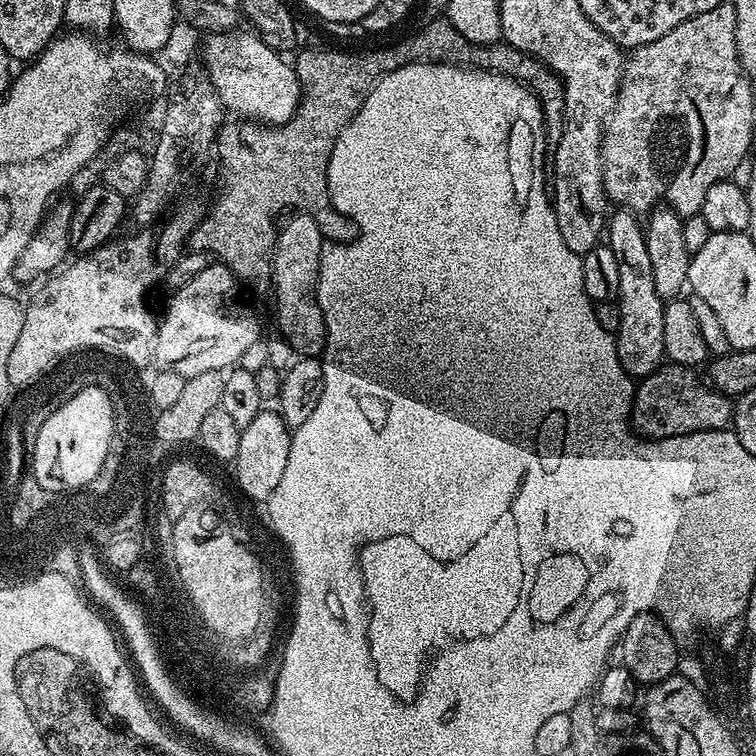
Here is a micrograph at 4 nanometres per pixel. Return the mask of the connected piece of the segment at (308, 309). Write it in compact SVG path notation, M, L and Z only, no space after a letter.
M292 214L279 225L276 247L272 249L270 296L276 299L276 324L297 357L319 357L324 351L326 326L316 301L316 279L325 243L326 238L312 216Z

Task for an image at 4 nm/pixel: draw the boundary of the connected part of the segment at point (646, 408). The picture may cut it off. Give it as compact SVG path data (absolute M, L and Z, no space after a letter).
M668 362L654 369L649 376L643 377L642 384L648 388L637 387L636 396L632 400L630 417L632 431L637 436L645 440L661 440L667 436L685 436L695 432L719 432L731 425L733 401L719 388L705 382L701 377L700 381L692 372L695 371L691 367Z

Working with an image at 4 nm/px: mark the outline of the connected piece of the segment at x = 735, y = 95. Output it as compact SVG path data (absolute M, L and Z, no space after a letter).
M721 2L714 6L706 14L698 14L682 26L674 26L670 34L662 34L654 42L650 42L641 48L631 49L627 57L624 72L620 76L620 89L616 95L616 105L612 107L612 114L604 125L604 141L602 150L602 174L604 175L604 194L609 201L617 200L617 205L628 210L651 209L657 203L656 199L661 196L661 201L666 202L677 216L685 218L699 213L702 202L706 198L706 190L714 186L714 182L727 180L738 162L749 155L748 147L752 144L752 84L747 72L742 70L738 62L738 46L734 44L734 6L730 2Z

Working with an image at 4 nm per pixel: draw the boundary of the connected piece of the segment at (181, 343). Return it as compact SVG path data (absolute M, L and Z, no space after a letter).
M214 262L202 274L175 289L168 309L156 325L156 345L152 351L155 367L187 378L206 370L224 372L239 365L243 361L240 359L255 346L260 324L250 309L240 305L236 288L236 275L225 264Z

